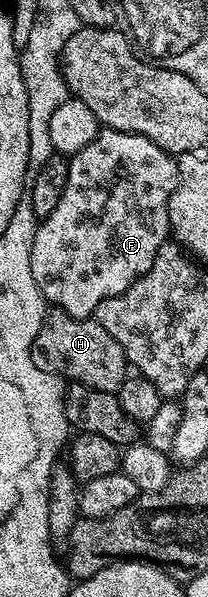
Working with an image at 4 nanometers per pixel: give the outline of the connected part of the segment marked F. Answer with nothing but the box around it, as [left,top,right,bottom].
[32,128,178,320]

